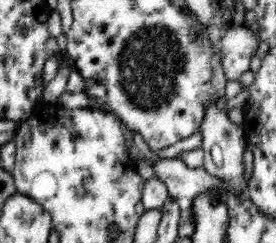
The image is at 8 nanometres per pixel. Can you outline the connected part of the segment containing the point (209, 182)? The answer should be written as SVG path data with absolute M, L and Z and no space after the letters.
M180 158L161 159L153 163L153 168L156 177L167 185L170 196L178 200L181 206L187 206L205 191L230 190L226 180L209 174L204 167L189 168Z

